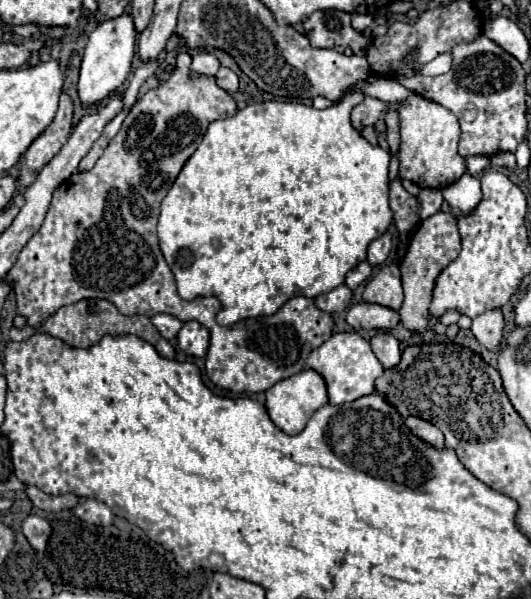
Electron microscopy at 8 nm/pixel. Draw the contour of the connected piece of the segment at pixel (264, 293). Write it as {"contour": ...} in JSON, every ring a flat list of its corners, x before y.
{"contour":[[348,94,336,106,330,106,324,110,316,110,314,106,294,104,294,102,250,104,246,108,238,110,234,116,216,120,208,126,208,132,206,132,202,144,190,156,190,160,184,164,174,186,162,200,162,210,160,210,160,220,158,220,160,250,164,252,164,258,166,258,168,266,172,268,172,274,178,284,178,294,184,300,192,300,196,296,218,298,224,308,218,312,216,320,222,326,230,326,230,324,236,324,246,318,270,316,276,310,280,310,294,296,316,298,320,294,326,294,326,292,338,288,340,284,344,284,346,274,352,268,356,268,356,264,366,260,368,244,372,240,380,238,388,230,388,226,392,222,392,210,388,206,390,154,388,154,388,150,384,150,380,146,372,146,350,122,350,110,362,98,364,98,362,94]]}

